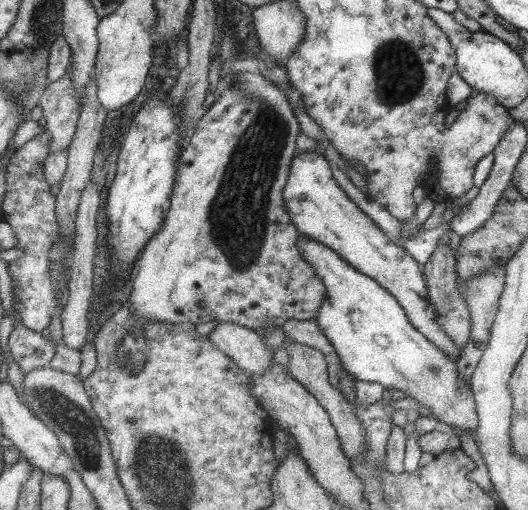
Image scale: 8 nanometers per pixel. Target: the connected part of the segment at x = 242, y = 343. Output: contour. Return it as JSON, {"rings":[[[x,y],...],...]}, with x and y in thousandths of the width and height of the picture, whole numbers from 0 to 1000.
{"rings":[[[434,629],[417,631],[394,653],[394,667],[400,676],[405,676],[417,690],[426,692],[445,716],[458,722],[475,739],[492,737],[515,714],[517,692],[496,675],[498,667],[483,653],[483,647],[464,641],[464,637]]]}

